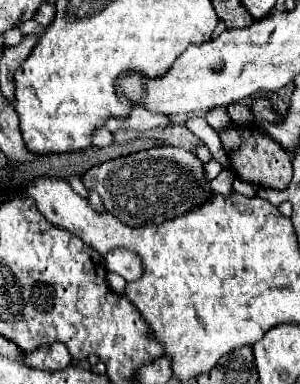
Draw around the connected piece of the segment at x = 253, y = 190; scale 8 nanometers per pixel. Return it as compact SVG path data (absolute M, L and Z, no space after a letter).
M236 177L233 182L233 190L236 193L244 195L246 197L253 197L257 194L257 187L252 183L247 183L246 181L240 180L239 177Z

